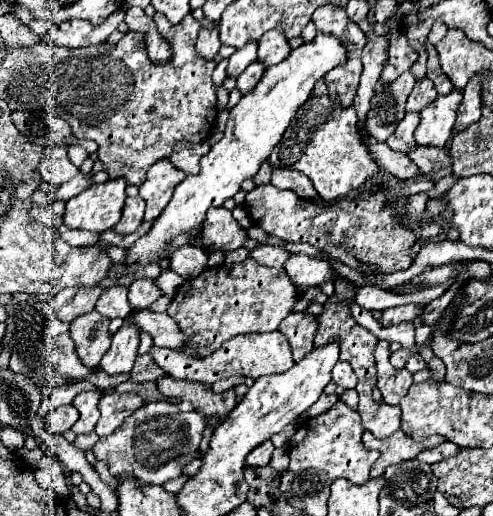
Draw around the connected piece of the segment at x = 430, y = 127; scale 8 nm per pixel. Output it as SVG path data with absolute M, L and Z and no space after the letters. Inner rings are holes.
M452 90L446 96L438 96L432 106L426 106L420 116L420 126L416 128L416 142L420 146L444 146L456 122L456 112L462 92Z

